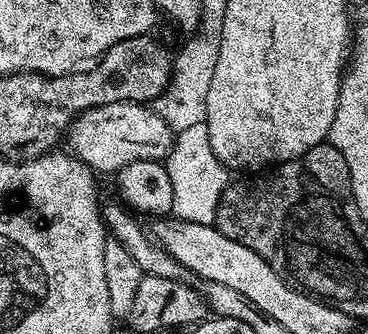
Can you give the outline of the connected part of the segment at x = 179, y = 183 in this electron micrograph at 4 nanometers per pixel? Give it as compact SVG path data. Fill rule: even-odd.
M207 122L190 125L189 128L177 132L171 153L164 164L171 183L171 214L175 218L195 224L214 225L218 201L230 181L230 176L227 168L210 149Z

